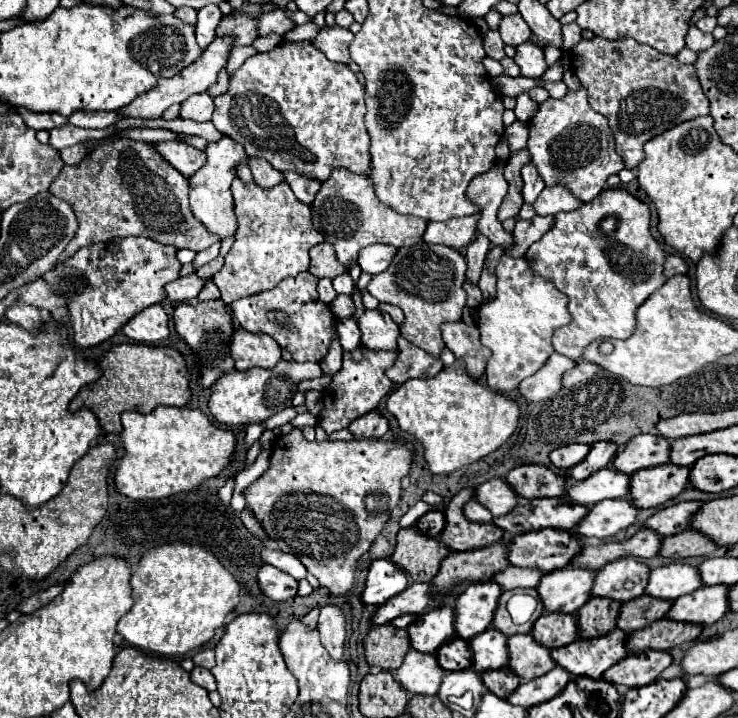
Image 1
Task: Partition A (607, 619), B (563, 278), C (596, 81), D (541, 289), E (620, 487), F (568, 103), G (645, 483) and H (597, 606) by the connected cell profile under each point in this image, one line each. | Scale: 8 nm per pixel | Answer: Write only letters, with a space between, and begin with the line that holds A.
A H
B
C
D
E
F
G

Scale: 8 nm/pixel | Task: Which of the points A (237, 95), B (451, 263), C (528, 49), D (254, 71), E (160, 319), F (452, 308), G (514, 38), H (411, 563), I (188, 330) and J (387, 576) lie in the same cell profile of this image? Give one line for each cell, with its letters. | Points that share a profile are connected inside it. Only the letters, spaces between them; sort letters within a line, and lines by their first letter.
A D
B F
C
E
G
H
I
J

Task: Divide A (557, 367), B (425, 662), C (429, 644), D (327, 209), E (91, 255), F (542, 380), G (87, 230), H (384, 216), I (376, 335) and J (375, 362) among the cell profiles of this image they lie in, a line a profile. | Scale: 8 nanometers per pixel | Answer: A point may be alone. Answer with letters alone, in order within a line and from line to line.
A F
B
C
D H
E
G
I
J

